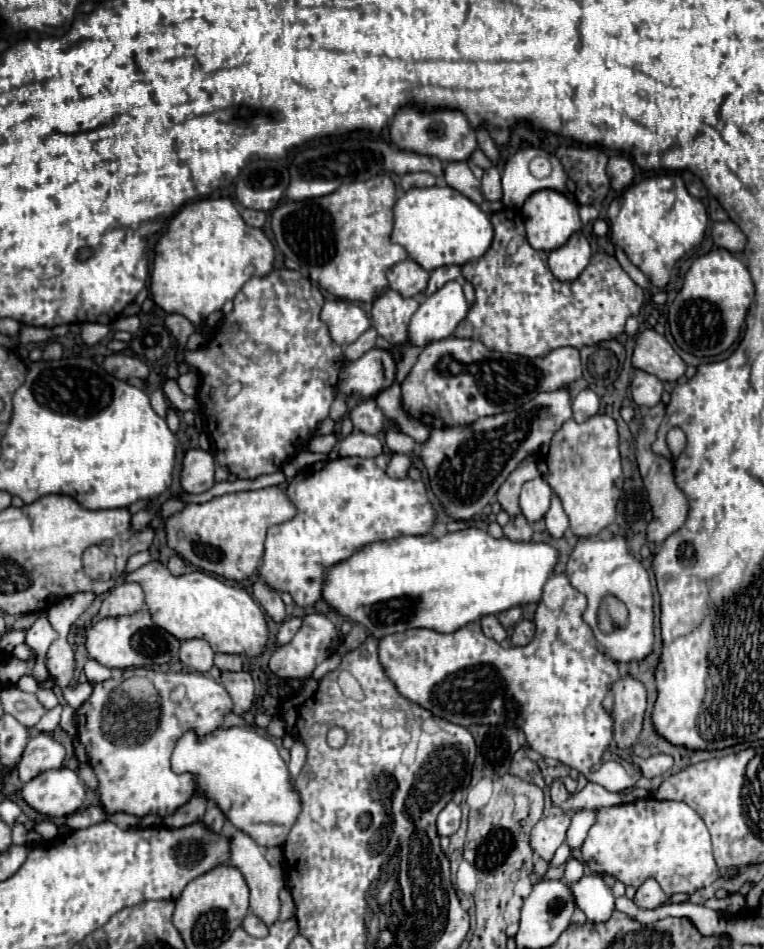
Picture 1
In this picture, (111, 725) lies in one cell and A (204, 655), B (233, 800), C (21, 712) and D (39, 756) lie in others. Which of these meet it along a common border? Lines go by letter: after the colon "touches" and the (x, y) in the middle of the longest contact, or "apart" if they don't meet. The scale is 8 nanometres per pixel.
A: touches (195, 670)
B: touches (176, 745)
C: apart
D: apart

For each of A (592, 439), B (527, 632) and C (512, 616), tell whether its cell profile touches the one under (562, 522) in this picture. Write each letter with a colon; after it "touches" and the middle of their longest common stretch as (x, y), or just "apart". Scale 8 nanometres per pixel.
A: touches (563, 509)
B: apart
C: apart

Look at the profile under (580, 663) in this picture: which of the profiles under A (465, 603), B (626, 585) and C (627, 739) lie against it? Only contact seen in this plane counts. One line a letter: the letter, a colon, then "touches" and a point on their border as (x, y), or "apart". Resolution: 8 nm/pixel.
A: touches (430, 628)
B: touches (589, 624)
C: touches (610, 711)

